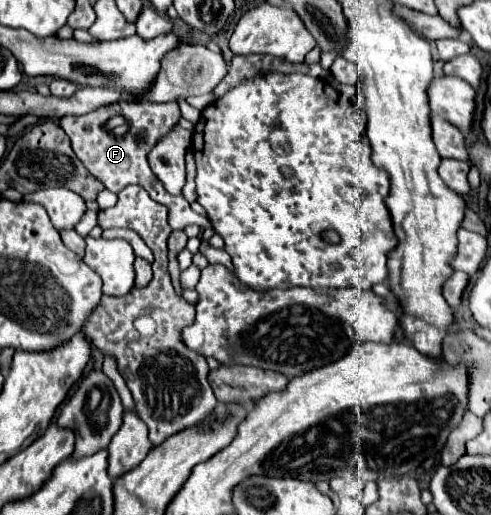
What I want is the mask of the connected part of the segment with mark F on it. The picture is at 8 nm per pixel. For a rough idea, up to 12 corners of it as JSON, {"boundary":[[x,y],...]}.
{"boundary":[[115,102],[59,126],[115,194],[129,184],[169,208],[169,226],[211,222],[169,194],[147,154],[177,102]]}

